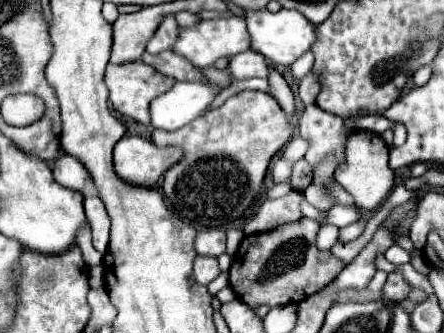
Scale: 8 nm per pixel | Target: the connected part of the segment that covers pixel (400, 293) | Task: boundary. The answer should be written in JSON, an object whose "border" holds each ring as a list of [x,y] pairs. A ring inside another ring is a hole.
{"border":[[[392,271],[384,285],[384,299],[390,303],[400,303],[410,295],[410,285],[400,271]]]}

